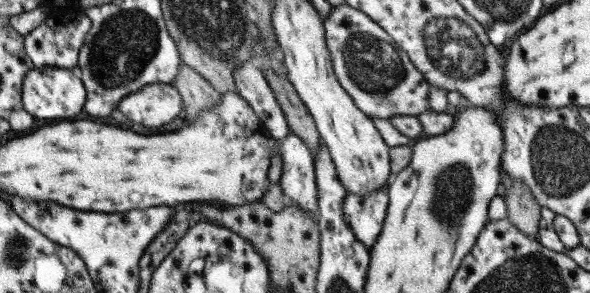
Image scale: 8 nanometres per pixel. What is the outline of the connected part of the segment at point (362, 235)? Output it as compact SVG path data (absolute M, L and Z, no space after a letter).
M386 179L386 183L382 183L378 191L366 197L346 194L342 200L342 219L346 219L346 225L368 252L380 233L386 215L388 184L390 179Z

